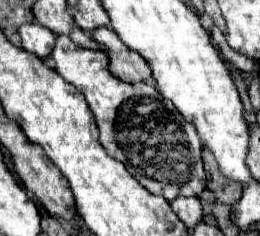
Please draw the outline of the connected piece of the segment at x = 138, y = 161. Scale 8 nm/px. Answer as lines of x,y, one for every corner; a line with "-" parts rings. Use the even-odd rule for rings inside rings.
37,22
19,26
23,50
45,58
51,54
55,70
71,82
87,100
99,128
99,142
109,156
123,162
127,172
151,194
173,200
175,196
199,196
205,188
205,172
201,162
201,142
195,126
187,124
177,108
149,84
127,84
113,78
107,70
109,58
101,50
77,46
69,36
57,36

